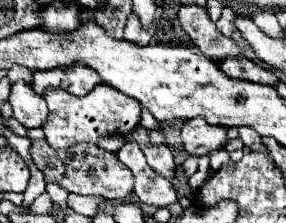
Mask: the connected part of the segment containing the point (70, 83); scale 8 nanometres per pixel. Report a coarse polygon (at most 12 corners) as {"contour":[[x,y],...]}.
{"contour":[[93,70],[35,72],[31,88],[43,94],[61,88],[85,96],[103,84]]}

